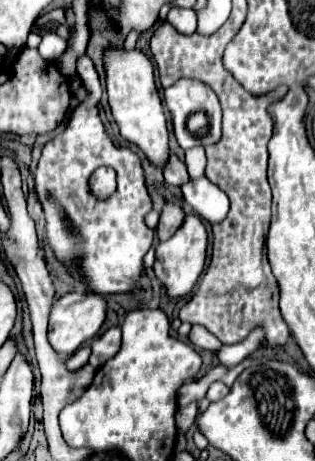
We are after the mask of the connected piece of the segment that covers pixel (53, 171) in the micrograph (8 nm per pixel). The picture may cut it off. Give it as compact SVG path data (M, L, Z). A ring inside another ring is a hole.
M85 54L76 64L76 73L89 95L73 109L68 125L59 135L55 135L41 153L35 169L35 195L45 211L47 221L47 241L57 255L57 259L69 269L75 281L85 283L93 293L131 293L145 273L143 257L153 245L155 233L145 225L145 215L153 209L151 195L145 185L145 173L141 159L129 147L119 147L107 135L105 125L99 119L99 103L103 89L93 61ZM99 167L111 167L117 173L117 189L107 199L99 199L89 189L89 177Z

